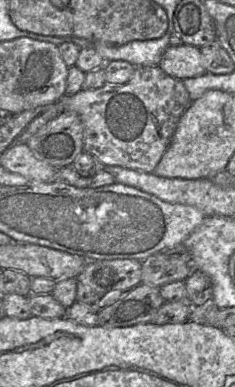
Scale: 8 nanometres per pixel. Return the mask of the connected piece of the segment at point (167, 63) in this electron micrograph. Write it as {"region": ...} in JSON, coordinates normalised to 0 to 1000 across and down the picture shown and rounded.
{"region":[[[796,114],[723,116],[694,137],[672,171],[719,196],[762,207],[881,189],[860,165],[851,124]]]}

